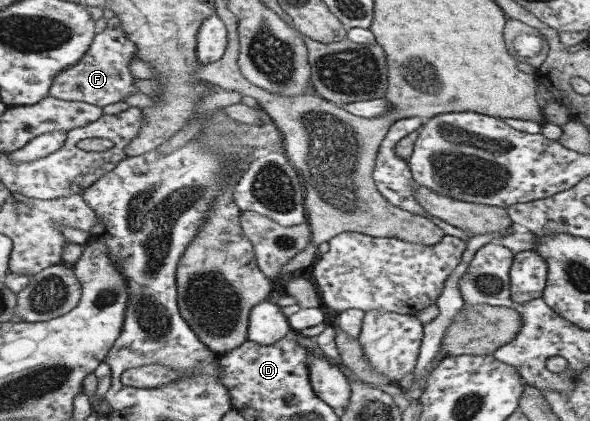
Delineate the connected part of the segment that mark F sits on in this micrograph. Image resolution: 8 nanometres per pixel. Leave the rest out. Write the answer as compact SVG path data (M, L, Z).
M106 27L94 36L89 51L86 51L86 55L77 64L57 73L50 86L49 96L64 101L86 102L102 108L124 101L129 95L139 92L133 84L138 78L133 76L129 68L130 61L137 57L138 50L135 43L125 36L121 27Z

